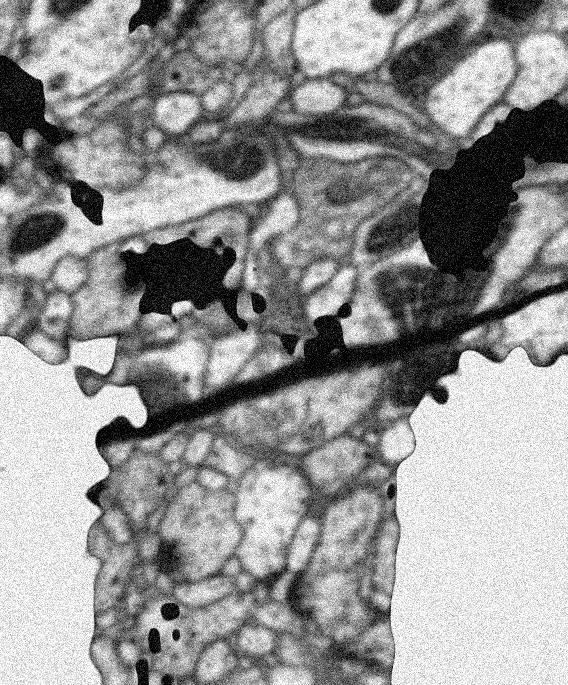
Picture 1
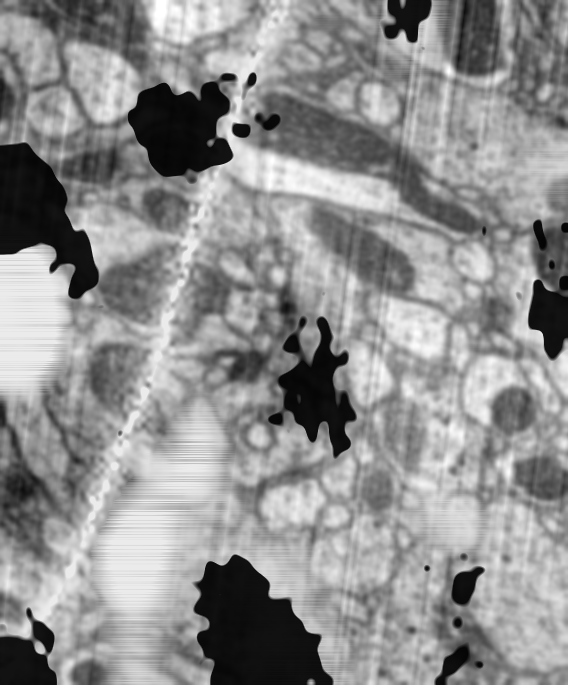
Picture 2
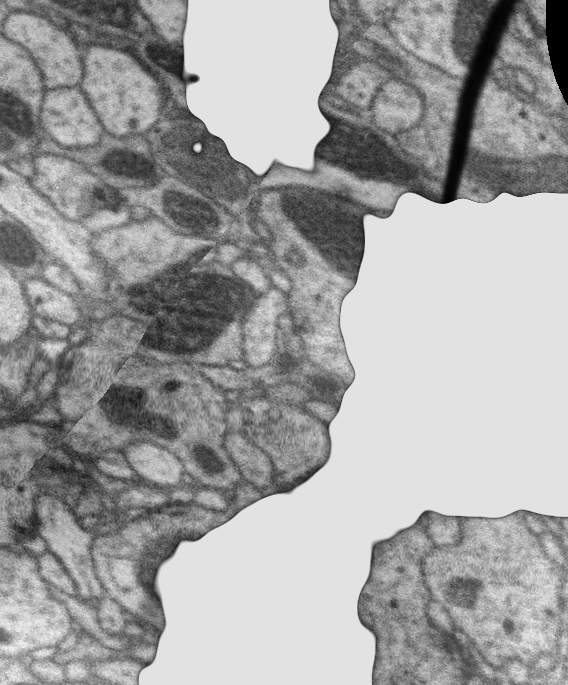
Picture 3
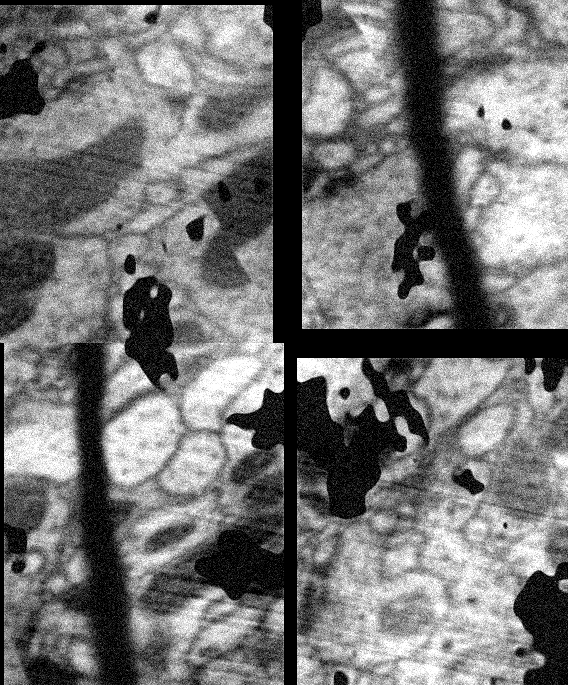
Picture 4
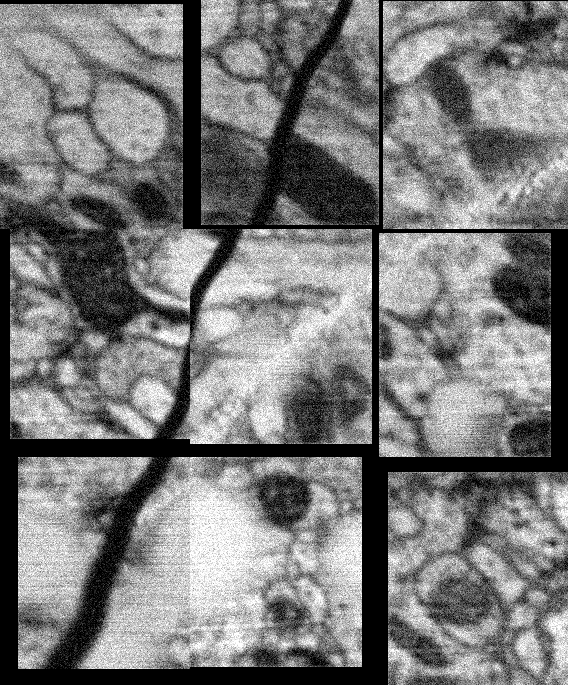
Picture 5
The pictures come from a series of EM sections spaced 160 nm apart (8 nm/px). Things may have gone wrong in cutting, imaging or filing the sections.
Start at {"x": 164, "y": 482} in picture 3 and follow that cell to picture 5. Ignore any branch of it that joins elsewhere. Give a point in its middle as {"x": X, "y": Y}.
{"x": 152, "y": 398}

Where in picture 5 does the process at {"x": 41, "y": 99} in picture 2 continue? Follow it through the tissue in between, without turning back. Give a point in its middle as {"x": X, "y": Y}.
{"x": 70, "y": 131}

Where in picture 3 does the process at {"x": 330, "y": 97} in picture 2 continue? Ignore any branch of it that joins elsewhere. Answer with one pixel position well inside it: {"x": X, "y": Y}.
{"x": 356, "y": 86}

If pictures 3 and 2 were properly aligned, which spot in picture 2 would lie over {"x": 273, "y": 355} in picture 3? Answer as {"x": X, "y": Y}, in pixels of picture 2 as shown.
{"x": 256, "y": 346}

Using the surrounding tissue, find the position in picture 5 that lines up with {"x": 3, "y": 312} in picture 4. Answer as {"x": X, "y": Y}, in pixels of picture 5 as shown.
{"x": 544, "y": 300}

